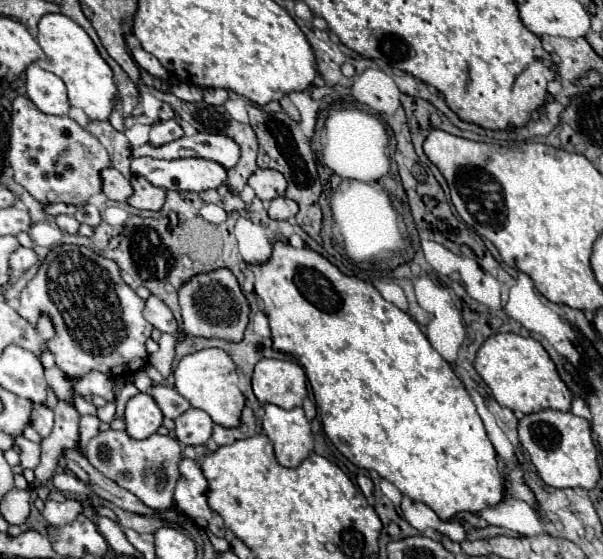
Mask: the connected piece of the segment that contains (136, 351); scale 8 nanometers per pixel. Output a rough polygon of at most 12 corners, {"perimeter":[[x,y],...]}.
{"perimeter":[[58,245],[18,313],[70,379],[130,377],[154,327],[120,267]]}

